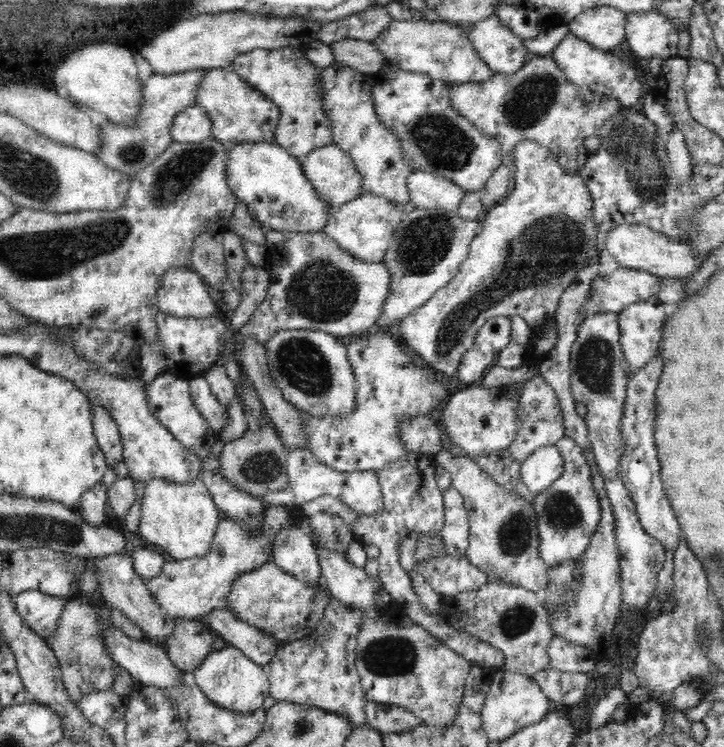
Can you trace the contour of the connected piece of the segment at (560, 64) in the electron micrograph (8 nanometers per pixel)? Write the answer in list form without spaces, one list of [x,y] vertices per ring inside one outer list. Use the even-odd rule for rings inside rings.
[[[569,32],[549,56],[570,82],[587,88],[598,95],[606,95],[611,99],[616,99],[621,106],[640,105],[644,97],[644,85],[638,80],[638,73],[622,61],[618,51],[602,52],[596,50],[594,46]]]

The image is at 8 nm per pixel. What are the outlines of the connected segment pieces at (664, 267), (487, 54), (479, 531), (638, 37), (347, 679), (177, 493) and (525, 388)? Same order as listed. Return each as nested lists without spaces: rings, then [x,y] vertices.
[[[621,222],[604,235],[605,249],[618,266],[628,269],[646,270],[656,277],[686,276],[688,272],[696,270],[696,261],[690,249],[679,240],[672,240],[668,235],[652,230],[643,223]]]
[[[494,15],[478,19],[468,29],[467,37],[479,60],[495,74],[514,74],[530,57],[522,47],[521,38]]]
[[[442,448],[436,454],[436,464],[444,465],[452,473],[451,484],[462,493],[464,506],[470,525],[470,544],[465,558],[472,566],[481,570],[491,583],[503,583],[516,588],[524,588],[533,593],[538,590],[548,589],[550,584],[550,573],[538,556],[538,533],[535,529],[536,516],[531,509],[531,503],[523,498],[504,492],[494,479],[478,464],[477,461],[460,454],[458,457],[452,455]]]
[[[654,9],[625,13],[625,40],[634,54],[642,59],[662,55],[665,59],[676,55],[680,37],[671,22]]]
[[[329,598],[314,630],[306,637],[295,641],[279,644],[272,660],[269,662],[268,673],[270,679],[270,694],[274,699],[292,699],[302,703],[307,701],[310,705],[327,710],[342,717],[350,724],[352,731],[369,726],[366,704],[370,700],[366,697],[362,686],[361,676],[357,669],[358,636],[362,632],[362,622],[367,617],[366,611],[360,605],[346,603],[340,598]]]
[[[204,463],[199,466],[198,474],[193,479],[178,479],[170,477],[152,477],[145,486],[145,491],[140,504],[140,518],[138,520],[137,534],[135,538],[152,542],[161,546],[174,559],[192,558],[194,555],[206,554],[210,548],[215,530],[220,520],[218,519],[218,507],[213,501],[212,495],[208,490],[208,485],[204,481]]]
[[[542,376],[520,384],[512,400],[516,404],[513,409],[517,416],[517,427],[507,453],[512,462],[521,465],[538,448],[556,445],[556,442],[562,440],[565,437],[565,426],[556,391]]]

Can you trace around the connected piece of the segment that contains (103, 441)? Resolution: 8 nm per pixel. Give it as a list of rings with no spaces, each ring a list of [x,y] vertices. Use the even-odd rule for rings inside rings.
[[[95,408],[96,418],[94,418],[94,432],[98,439],[98,444],[108,457],[108,464],[114,465],[122,458],[122,439],[114,420],[101,408]]]

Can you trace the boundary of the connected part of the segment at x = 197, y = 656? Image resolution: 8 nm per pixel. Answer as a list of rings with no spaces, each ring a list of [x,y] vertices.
[[[179,619],[175,621],[174,633],[166,640],[168,655],[174,663],[187,671],[195,671],[211,653],[210,646],[216,636],[200,621],[196,619]]]

